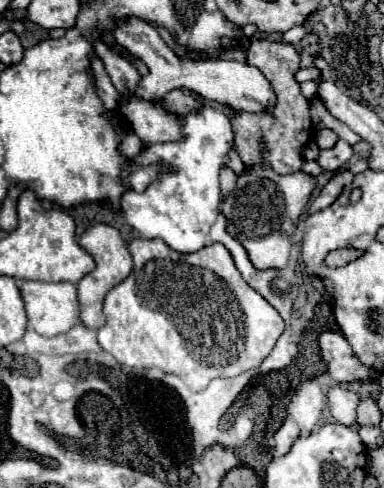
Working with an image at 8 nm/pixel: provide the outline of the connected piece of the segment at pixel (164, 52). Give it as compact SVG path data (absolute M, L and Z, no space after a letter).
M126 16L124 20L118 20L112 32L118 44L126 46L126 50L136 54L150 68L150 74L144 76L136 88L138 98L156 102L174 88L186 88L196 92L208 102L218 102L240 112L264 112L276 106L276 94L272 92L272 84L268 84L268 78L256 66L250 66L246 62L230 62L230 60L180 58L166 46L166 42L150 24L134 16Z

